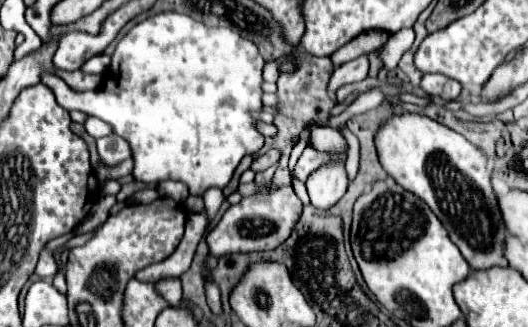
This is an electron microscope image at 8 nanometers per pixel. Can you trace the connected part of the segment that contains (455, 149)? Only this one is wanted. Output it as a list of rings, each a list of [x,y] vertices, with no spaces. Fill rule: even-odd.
[[[409,112],[391,116],[379,126],[375,148],[385,172],[435,212],[473,270],[507,266],[503,258],[505,226],[491,188],[487,156],[481,150],[455,130],[423,114]]]

